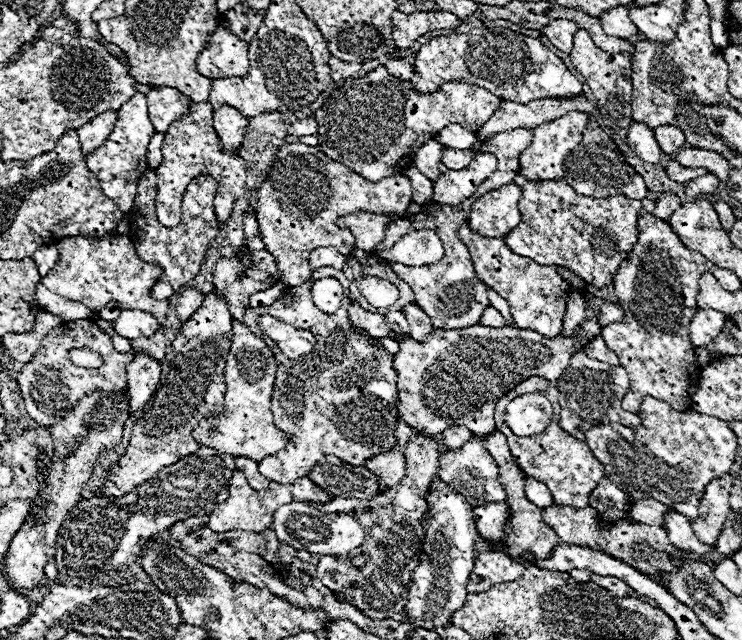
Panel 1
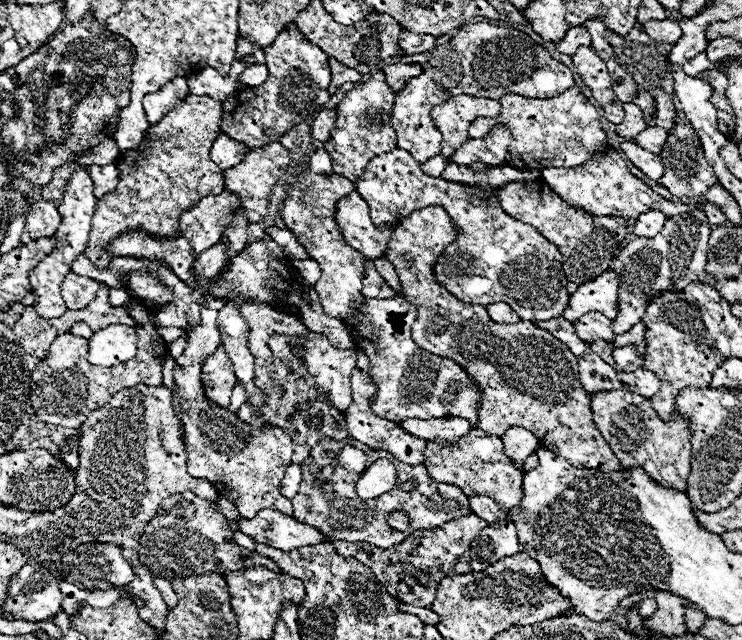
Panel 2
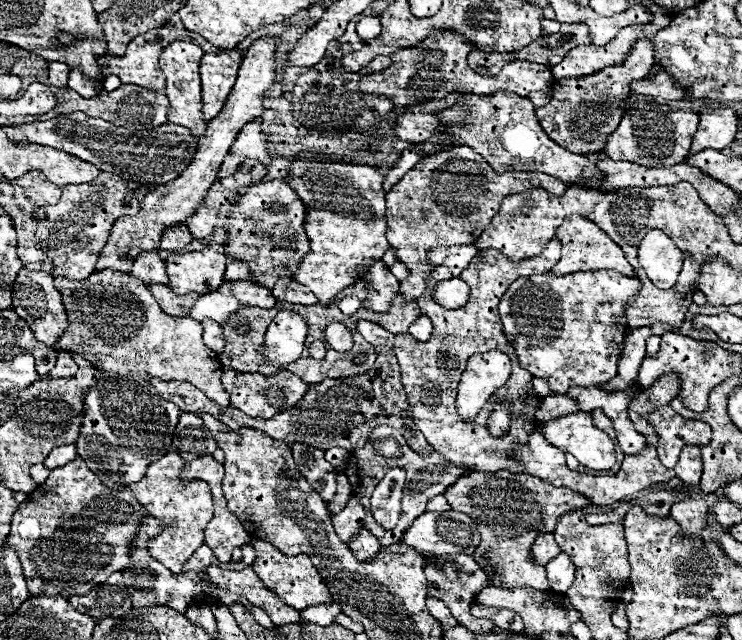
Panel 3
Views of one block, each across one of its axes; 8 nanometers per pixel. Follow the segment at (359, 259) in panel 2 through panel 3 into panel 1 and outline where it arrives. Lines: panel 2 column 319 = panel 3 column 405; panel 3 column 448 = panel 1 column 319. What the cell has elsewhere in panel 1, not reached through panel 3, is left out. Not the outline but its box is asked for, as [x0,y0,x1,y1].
[254,142,412,286]

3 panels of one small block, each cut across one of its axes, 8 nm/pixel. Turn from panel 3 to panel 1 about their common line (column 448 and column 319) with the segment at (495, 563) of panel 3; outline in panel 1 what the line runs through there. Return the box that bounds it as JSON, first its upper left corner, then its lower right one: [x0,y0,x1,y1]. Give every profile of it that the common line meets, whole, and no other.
[208,470,334,534]

